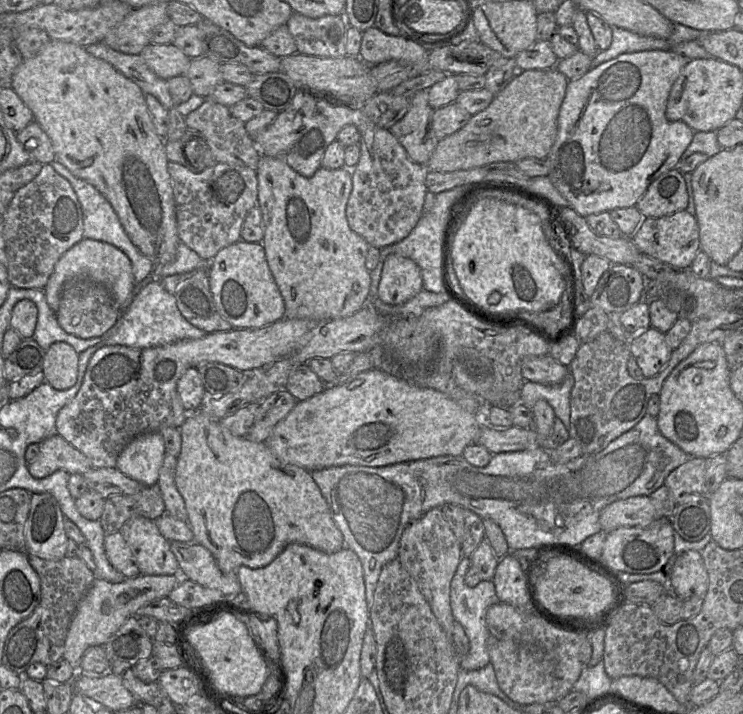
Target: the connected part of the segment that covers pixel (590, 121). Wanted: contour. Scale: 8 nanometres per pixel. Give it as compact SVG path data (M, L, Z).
M672 50L625 53L568 82L558 115L557 137L546 160L548 177L578 214L586 217L636 206L655 179L678 167L695 132L684 122L668 120L666 107L672 86L687 62Z

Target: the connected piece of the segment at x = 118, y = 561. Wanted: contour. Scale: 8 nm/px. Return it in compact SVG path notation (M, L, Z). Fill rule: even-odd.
M120 531L106 534L104 549L110 564L127 579L140 575L136 559Z

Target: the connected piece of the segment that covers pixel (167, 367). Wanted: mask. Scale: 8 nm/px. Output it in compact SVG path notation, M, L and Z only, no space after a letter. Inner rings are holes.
M284 317L262 328L232 328L158 347L103 347L89 360L76 396L59 410L57 434L82 452L94 468L116 467L118 455L134 437L183 424L188 412L177 393L177 382L188 368L217 362L250 372L292 355L308 342L315 325L309 320Z

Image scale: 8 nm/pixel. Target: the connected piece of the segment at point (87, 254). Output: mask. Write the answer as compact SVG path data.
M83 238L60 257L43 289L47 303L54 312L59 307L64 285L74 278L88 278L105 286L113 295L121 311L125 311L134 298L136 283L132 273L131 262L124 252L111 244Z

